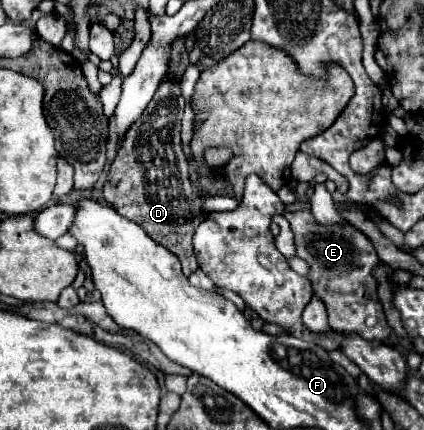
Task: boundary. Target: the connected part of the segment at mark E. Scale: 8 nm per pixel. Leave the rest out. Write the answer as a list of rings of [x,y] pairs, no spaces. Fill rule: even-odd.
[[[285,212],[285,218],[295,234],[297,256],[303,258],[311,268],[309,280],[313,284],[313,294],[319,296],[327,306],[329,326],[335,332],[359,332],[369,340],[385,340],[391,334],[391,328],[387,326],[383,306],[377,298],[373,270],[379,264],[379,258],[371,240],[357,228],[319,226],[307,212]],[[371,316],[377,318],[375,326],[367,326],[367,318]]]

